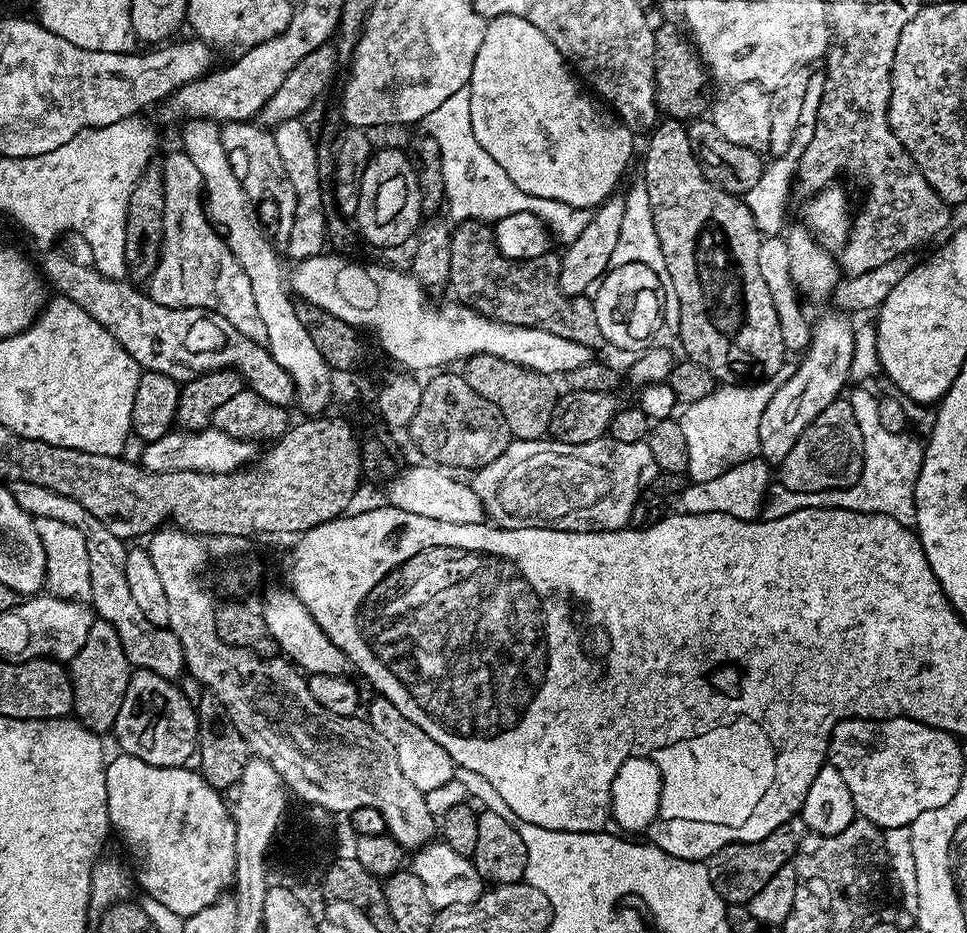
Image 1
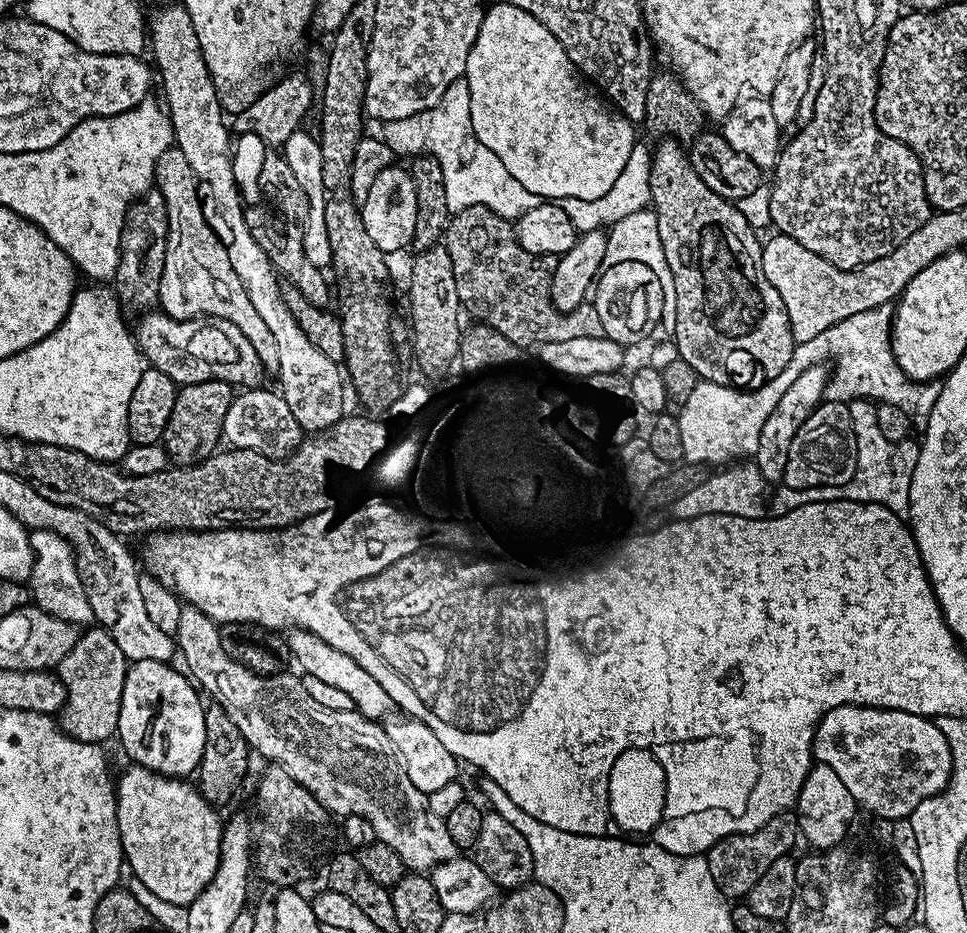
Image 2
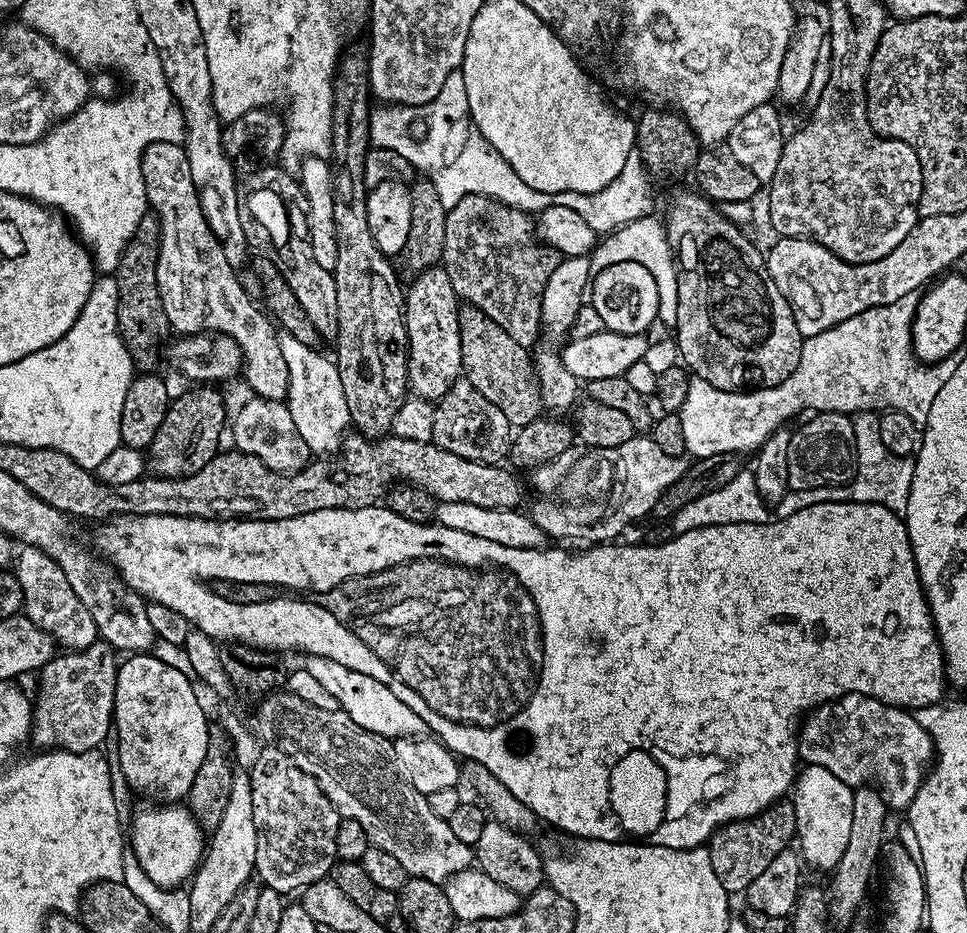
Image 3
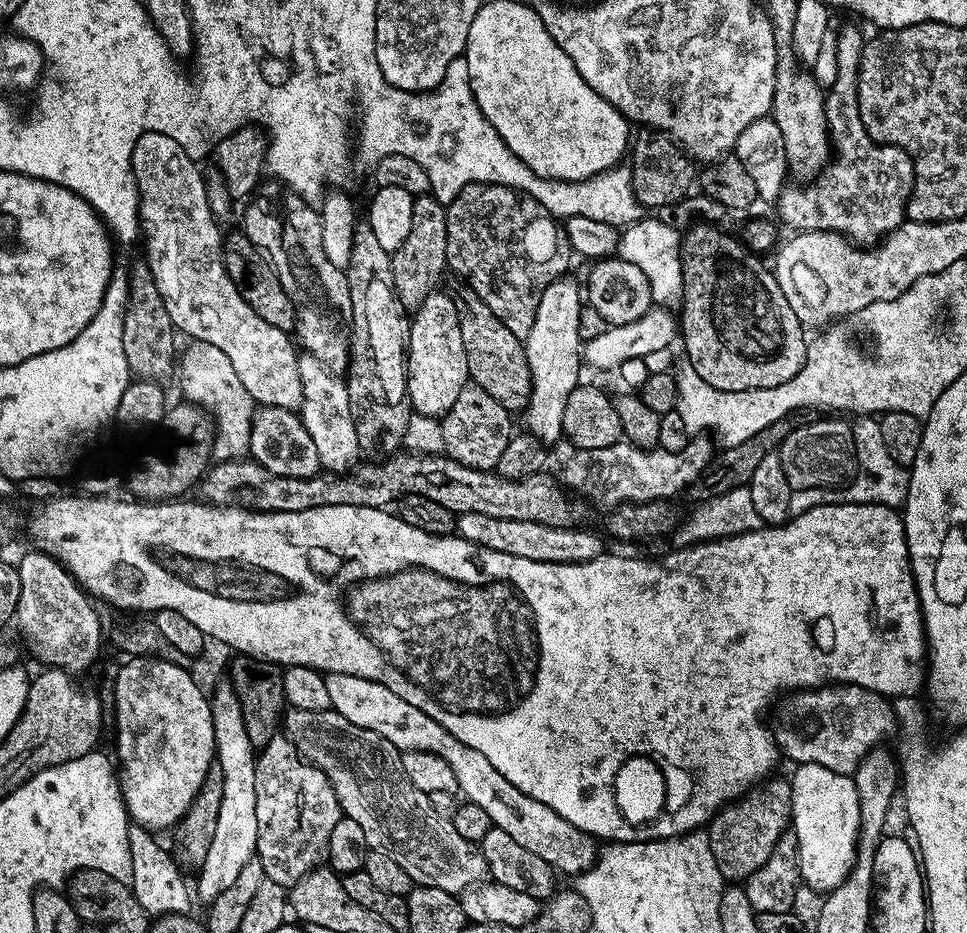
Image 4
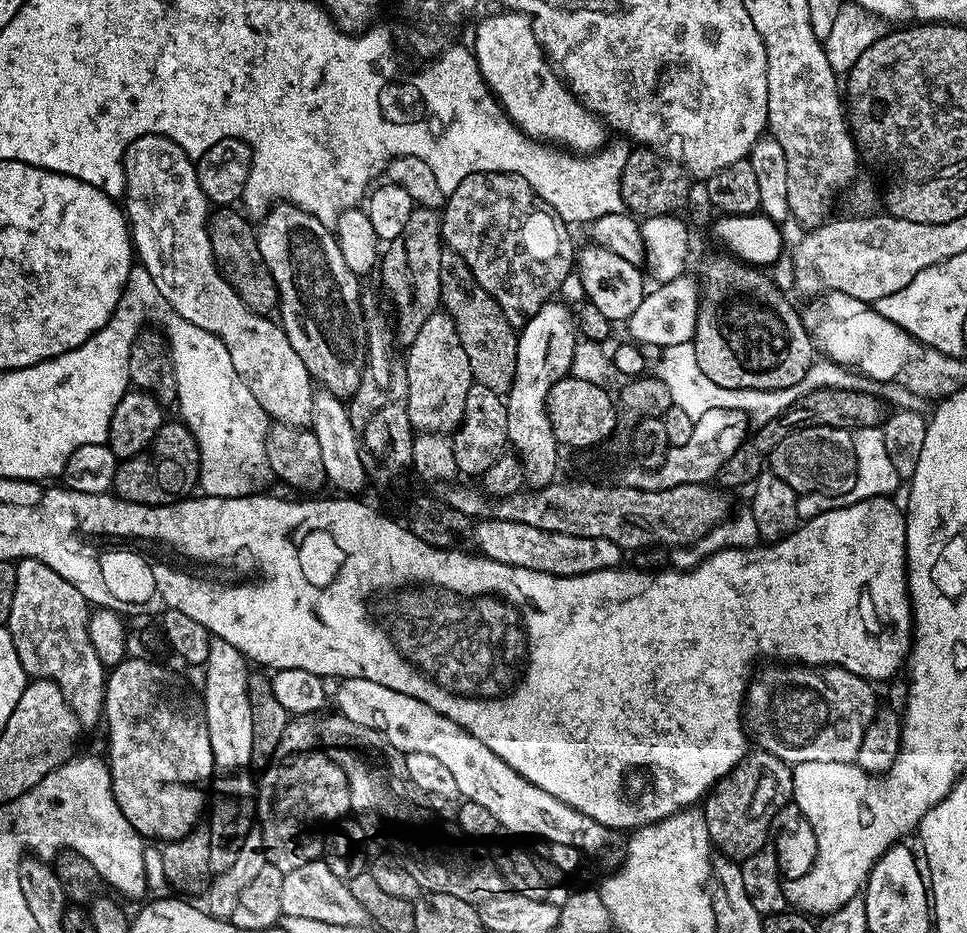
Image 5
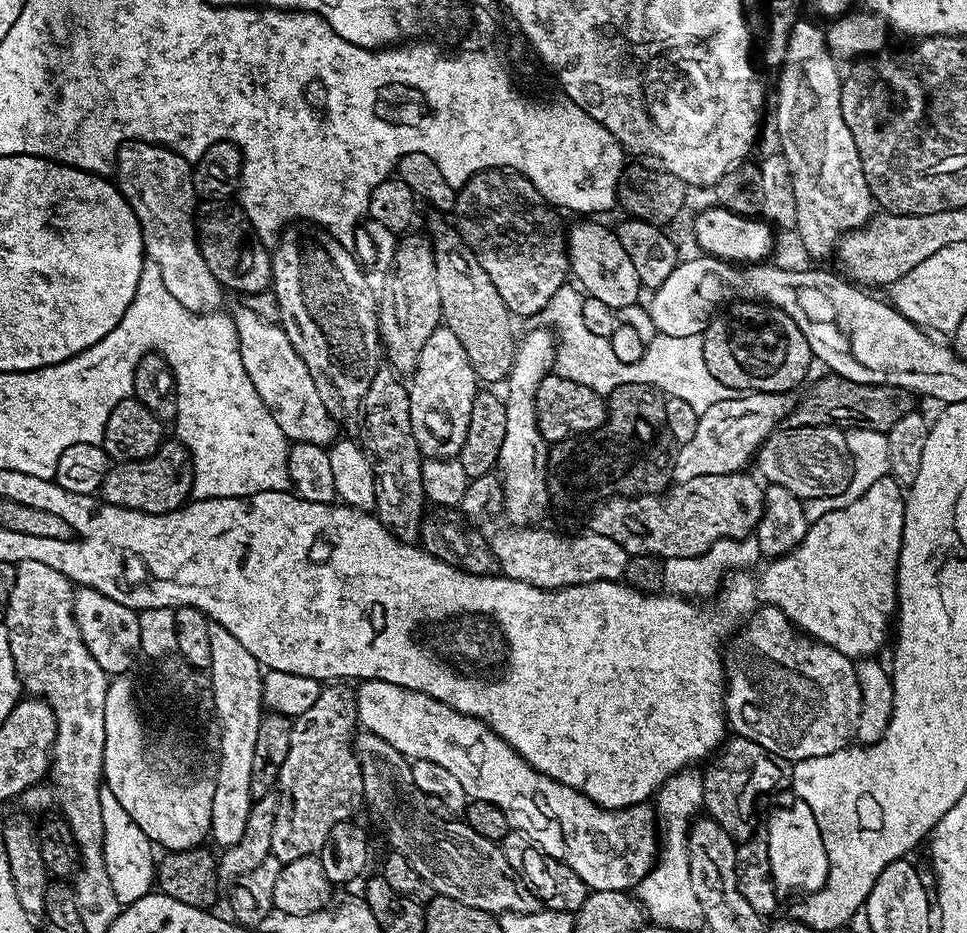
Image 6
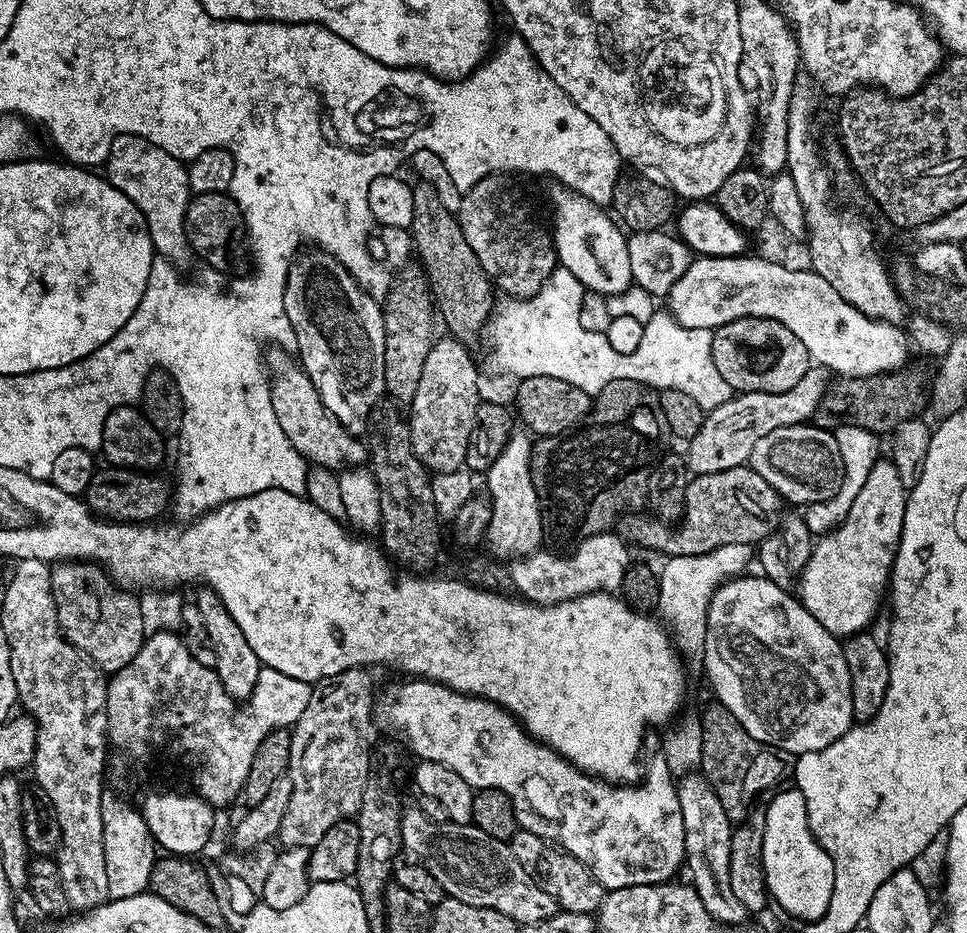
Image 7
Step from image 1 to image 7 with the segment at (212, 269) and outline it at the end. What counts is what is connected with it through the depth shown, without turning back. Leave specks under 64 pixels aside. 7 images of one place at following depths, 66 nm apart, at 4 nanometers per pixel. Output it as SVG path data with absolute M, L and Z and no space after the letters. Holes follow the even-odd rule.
M115 136L106 161L107 168L106 179L122 190L122 194L126 194L126 198L130 198L144 215L155 255L180 266L190 256L188 235L184 229L190 199L185 161L181 157L166 154L166 150L141 136ZM299 367L284 368L276 377L273 375L270 387L278 426L282 426L282 434L290 438L294 450L298 450L298 454L304 457L309 465L340 470L348 465L363 465L369 459L367 447L357 437L348 433L333 416L328 415L319 390Z

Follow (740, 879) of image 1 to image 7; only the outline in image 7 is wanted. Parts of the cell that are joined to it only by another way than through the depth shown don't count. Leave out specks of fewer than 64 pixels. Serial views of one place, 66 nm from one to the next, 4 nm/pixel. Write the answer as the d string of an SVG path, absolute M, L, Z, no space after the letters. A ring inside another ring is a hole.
M712 702L708 709L703 710L700 720L704 741L699 771L714 790L729 820L743 822L750 815L752 799L759 792L774 787L787 772L789 775L793 771L794 757L790 752L781 752L761 740L750 738L750 734L746 734L734 714L730 714L730 710L726 710L726 706L719 702Z

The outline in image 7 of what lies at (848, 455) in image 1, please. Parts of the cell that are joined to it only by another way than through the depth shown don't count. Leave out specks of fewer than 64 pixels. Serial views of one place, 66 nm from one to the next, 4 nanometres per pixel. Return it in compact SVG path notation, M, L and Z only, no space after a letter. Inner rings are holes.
M812 422L770 430L770 434L754 442L754 450L750 450L748 455L748 464L755 472L762 474L766 482L770 482L781 501L788 503L789 500L792 506L826 502L838 494L844 481L844 463L835 435Z

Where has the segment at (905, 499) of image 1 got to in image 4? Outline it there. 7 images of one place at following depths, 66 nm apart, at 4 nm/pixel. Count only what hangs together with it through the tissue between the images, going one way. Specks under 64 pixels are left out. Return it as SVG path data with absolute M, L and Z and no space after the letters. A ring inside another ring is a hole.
M864 414L853 419L851 426L856 441L856 467L858 469L854 482L849 483L843 491L831 488L795 489L790 498L789 517L800 516L806 510L823 504L870 504L875 502L895 509L899 509L903 505L904 499L908 497L910 472L905 465L894 462L894 458L890 458L890 453L886 450L886 446L882 444L882 430L880 429L879 419Z

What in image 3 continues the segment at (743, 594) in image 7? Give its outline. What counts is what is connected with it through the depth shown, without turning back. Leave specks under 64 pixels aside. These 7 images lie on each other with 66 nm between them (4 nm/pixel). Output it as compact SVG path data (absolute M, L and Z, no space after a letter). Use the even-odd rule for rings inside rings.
M846 694L839 700L831 700L829 704L819 704L803 717L798 728L798 756L805 765L813 764L830 770L834 778L842 778L842 782L849 784L853 790L861 785L879 786L890 797L893 809L907 810L912 805L914 794L918 794L921 782L930 771L934 749L930 734L925 728L918 726L911 711L895 708L892 704L883 704L873 696Z

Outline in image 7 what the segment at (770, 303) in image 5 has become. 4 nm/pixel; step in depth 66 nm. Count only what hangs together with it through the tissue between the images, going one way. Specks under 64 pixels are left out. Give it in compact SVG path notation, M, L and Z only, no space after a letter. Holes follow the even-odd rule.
M753 316L726 322L713 331L713 358L718 374L722 374L729 386L740 394L790 390L810 367L806 346L802 346L782 322Z

